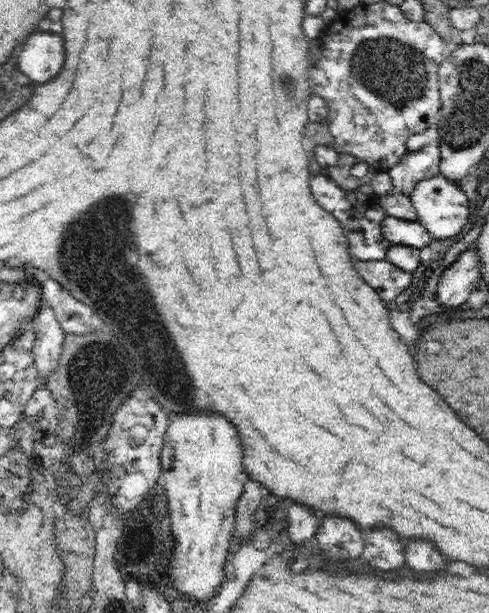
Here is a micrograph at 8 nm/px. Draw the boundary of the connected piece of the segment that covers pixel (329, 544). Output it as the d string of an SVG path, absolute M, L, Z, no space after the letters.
M326 516L322 528L316 530L316 540L326 560L338 560L344 556L358 558L362 552L362 532L350 518Z

